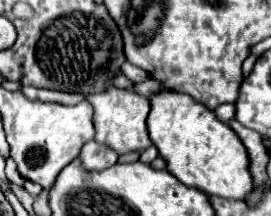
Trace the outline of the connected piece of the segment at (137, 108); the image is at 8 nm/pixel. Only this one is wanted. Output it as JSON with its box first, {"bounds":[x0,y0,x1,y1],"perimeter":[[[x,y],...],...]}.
{"bounds":[88,85,152,155],"perimeter":[[[110,85],[106,93],[90,95],[88,101],[94,107],[94,127],[96,127],[98,143],[108,145],[120,155],[130,151],[144,151],[152,145],[148,137],[148,129],[146,129],[146,119],[150,113],[150,101],[146,97],[140,97],[134,91],[126,91],[126,89],[118,89]]]}

